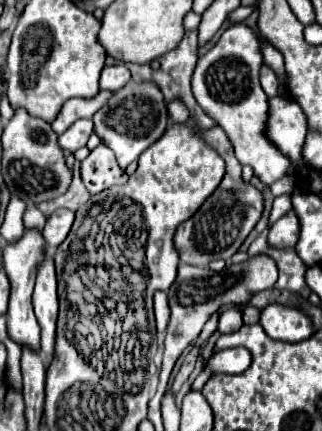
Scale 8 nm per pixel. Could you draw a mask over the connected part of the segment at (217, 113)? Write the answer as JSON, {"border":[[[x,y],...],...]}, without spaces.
{"border":[[[245,24],[229,26],[215,46],[199,56],[195,72],[191,76],[191,90],[197,104],[213,118],[229,136],[233,152],[243,166],[253,168],[263,184],[271,186],[275,180],[283,178],[289,168],[289,160],[265,138],[265,120],[267,120],[267,96],[259,84],[261,68],[261,48],[257,34]]]}

